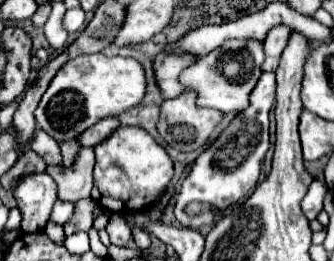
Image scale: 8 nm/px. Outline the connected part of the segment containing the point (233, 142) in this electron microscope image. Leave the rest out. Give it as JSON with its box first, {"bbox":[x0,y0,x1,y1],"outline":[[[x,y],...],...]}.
{"bbox":[174,73,276,229],"outline":[[[262,73],[256,89],[250,95],[250,107],[242,111],[228,129],[194,161],[188,177],[182,183],[174,215],[176,219],[190,229],[202,229],[210,227],[210,211],[202,215],[188,217],[186,205],[200,201],[216,207],[218,211],[228,209],[230,205],[238,203],[242,197],[246,197],[258,183],[260,177],[260,163],[268,153],[270,141],[268,141],[268,113],[276,101],[276,75],[274,73]]]}

